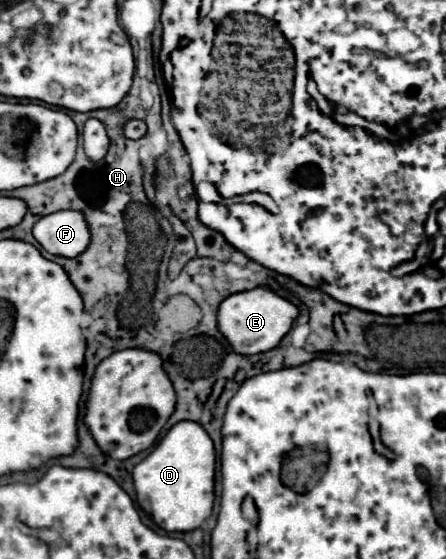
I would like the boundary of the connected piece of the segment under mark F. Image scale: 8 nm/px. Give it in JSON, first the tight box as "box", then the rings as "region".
{"box":[32,211,90,257],"region":[[[56,211],[32,227],[34,239],[52,255],[78,257],[90,243],[88,223],[82,213]]]}

